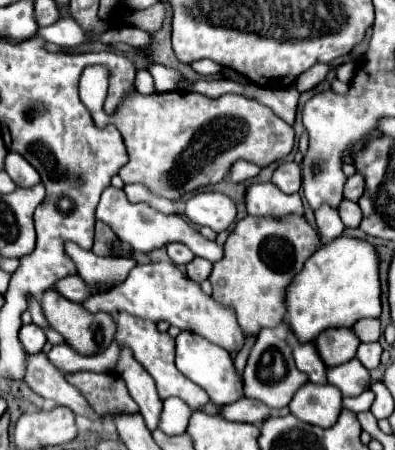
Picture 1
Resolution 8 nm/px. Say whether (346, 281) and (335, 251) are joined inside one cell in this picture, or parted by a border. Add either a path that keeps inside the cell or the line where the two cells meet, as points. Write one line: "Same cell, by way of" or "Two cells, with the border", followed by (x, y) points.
Same cell, by way of (339, 266)

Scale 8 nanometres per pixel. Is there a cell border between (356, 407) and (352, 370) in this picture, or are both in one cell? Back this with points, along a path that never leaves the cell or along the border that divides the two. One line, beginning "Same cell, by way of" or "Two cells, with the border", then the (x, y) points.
Two cells, with the border (344, 400), (349, 397), (356, 397), (357, 395), (363, 393), (363, 391), (370, 389)

